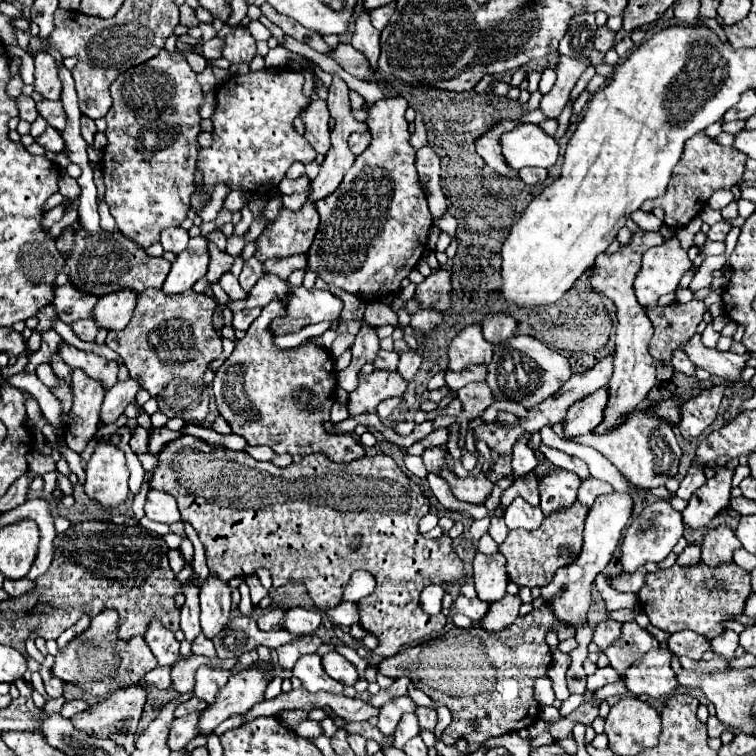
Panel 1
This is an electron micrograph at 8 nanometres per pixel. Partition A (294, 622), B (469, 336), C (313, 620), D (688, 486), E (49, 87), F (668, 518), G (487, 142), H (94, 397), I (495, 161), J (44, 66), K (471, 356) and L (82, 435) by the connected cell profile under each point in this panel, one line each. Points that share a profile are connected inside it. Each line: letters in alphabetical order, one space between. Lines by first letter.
A C
B K
D
E J
F
G I
H L

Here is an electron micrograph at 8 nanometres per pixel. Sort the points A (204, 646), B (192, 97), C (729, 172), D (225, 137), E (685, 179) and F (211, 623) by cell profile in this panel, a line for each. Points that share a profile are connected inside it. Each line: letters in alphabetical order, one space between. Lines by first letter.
A
B
C E
D
F

